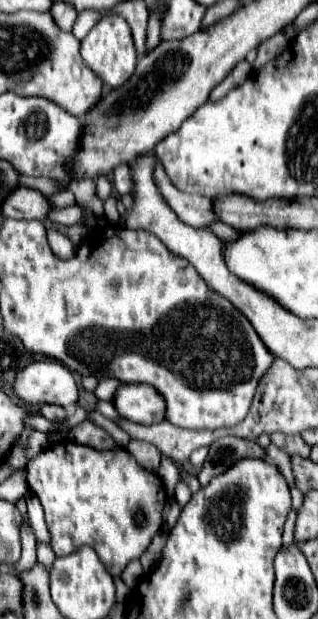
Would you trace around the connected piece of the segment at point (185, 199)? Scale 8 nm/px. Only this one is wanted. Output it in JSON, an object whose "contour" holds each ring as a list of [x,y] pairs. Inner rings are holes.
{"contour":[[[157,162],[157,168],[155,168],[155,180],[157,180],[157,186],[159,186],[161,194],[165,196],[167,204],[173,208],[173,212],[185,224],[189,224],[193,228],[207,228],[207,226],[211,226],[213,222],[219,220],[217,214],[215,214],[215,210],[213,210],[213,202],[209,198],[179,192],[169,182],[169,178],[163,172],[163,168],[161,168],[159,162]]]}

